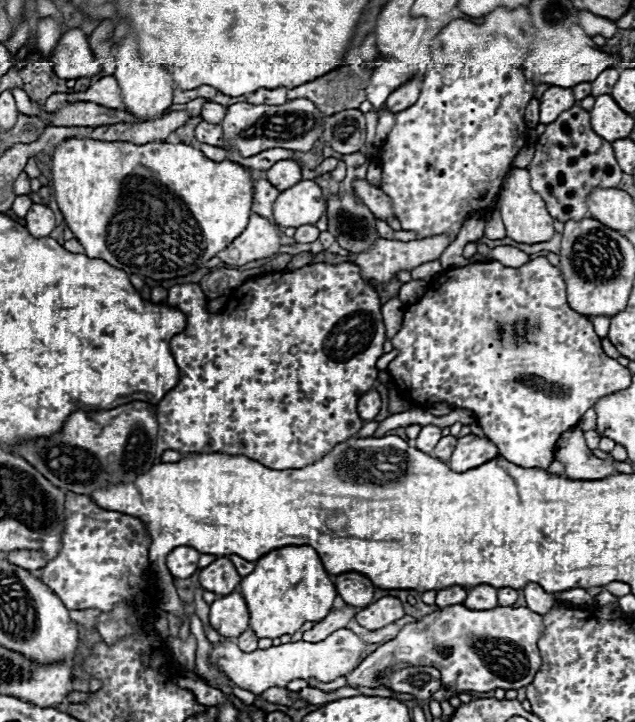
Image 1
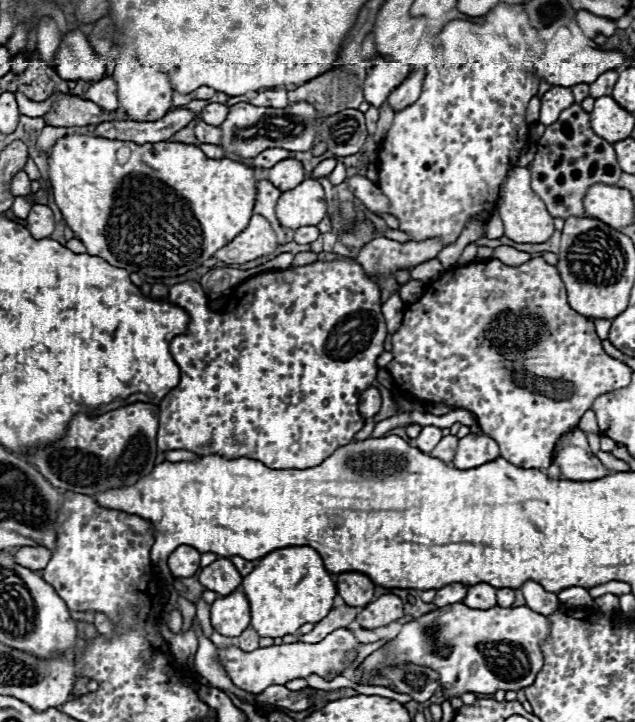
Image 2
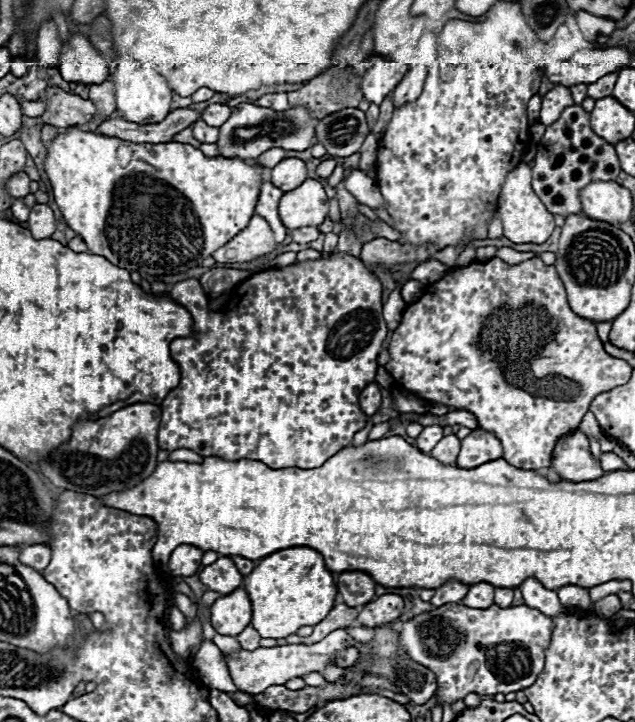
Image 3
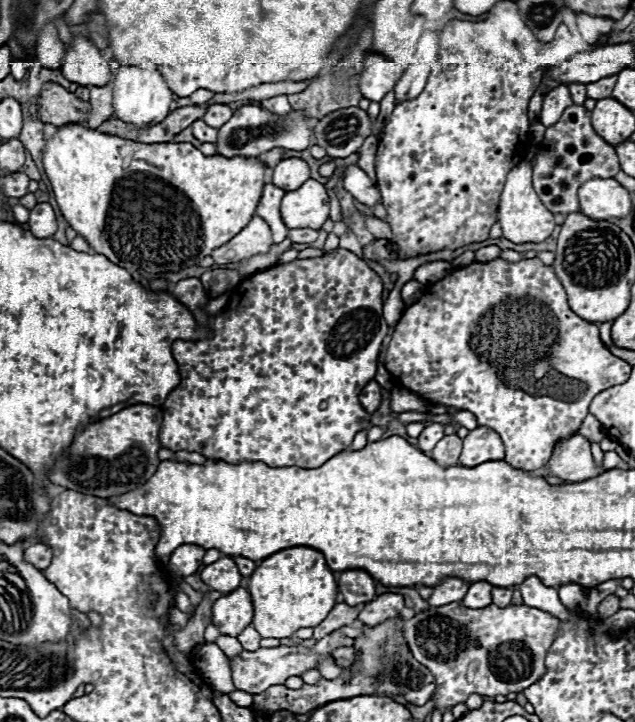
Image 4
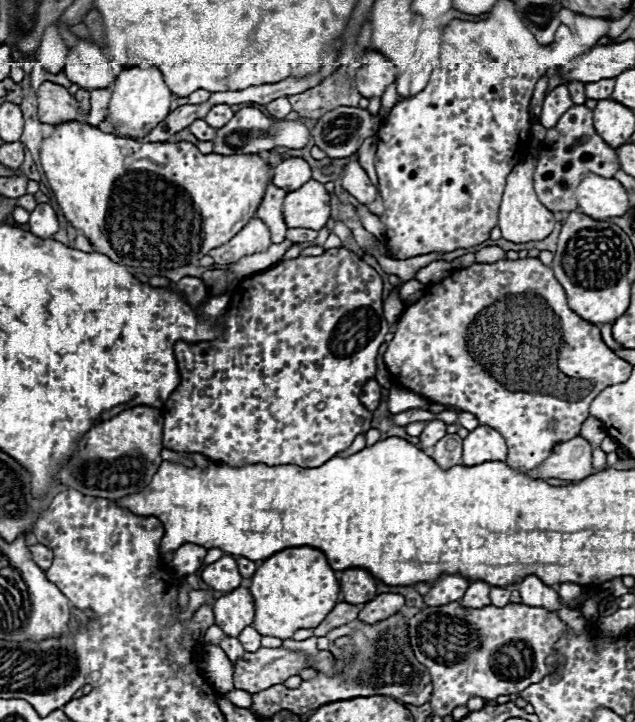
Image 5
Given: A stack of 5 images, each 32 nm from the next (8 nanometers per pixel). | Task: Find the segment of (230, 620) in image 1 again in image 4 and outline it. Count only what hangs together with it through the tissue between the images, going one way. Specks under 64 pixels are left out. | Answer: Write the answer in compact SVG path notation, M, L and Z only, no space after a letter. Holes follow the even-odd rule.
M240 586L230 594L220 596L212 604L212 614L214 614L214 626L218 626L222 634L238 636L242 628L252 624L254 608L252 608L250 592Z

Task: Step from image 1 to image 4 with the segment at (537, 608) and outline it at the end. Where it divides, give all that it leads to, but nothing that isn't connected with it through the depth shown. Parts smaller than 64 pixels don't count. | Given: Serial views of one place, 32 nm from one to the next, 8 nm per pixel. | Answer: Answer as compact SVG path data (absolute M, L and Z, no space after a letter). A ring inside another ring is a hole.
M528 576L520 586L518 590L522 592L522 598L524 598L524 604L526 606L532 606L532 608L542 608L544 612L550 612L562 620L572 620L572 618L578 618L580 612L576 610L568 610L560 598L558 598L558 592L554 588L548 588L544 586L536 576Z

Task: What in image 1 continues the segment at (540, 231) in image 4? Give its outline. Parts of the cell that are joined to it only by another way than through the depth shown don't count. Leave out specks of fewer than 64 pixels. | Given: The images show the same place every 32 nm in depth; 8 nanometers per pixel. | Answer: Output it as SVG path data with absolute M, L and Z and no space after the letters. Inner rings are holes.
M512 168L500 190L500 214L506 226L506 236L522 244L546 242L554 236L554 218L548 214L542 198L530 188L530 176L526 168Z

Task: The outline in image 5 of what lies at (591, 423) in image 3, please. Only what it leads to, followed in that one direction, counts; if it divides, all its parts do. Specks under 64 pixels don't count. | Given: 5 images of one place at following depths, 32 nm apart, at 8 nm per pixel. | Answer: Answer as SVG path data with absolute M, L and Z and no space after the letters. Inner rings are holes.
M590 416L590 418L582 424L582 432L580 432L580 434L592 444L592 448L598 448L598 446L602 444L602 440L608 436L608 434L606 434L606 428L602 426L602 422L596 420L594 416Z

